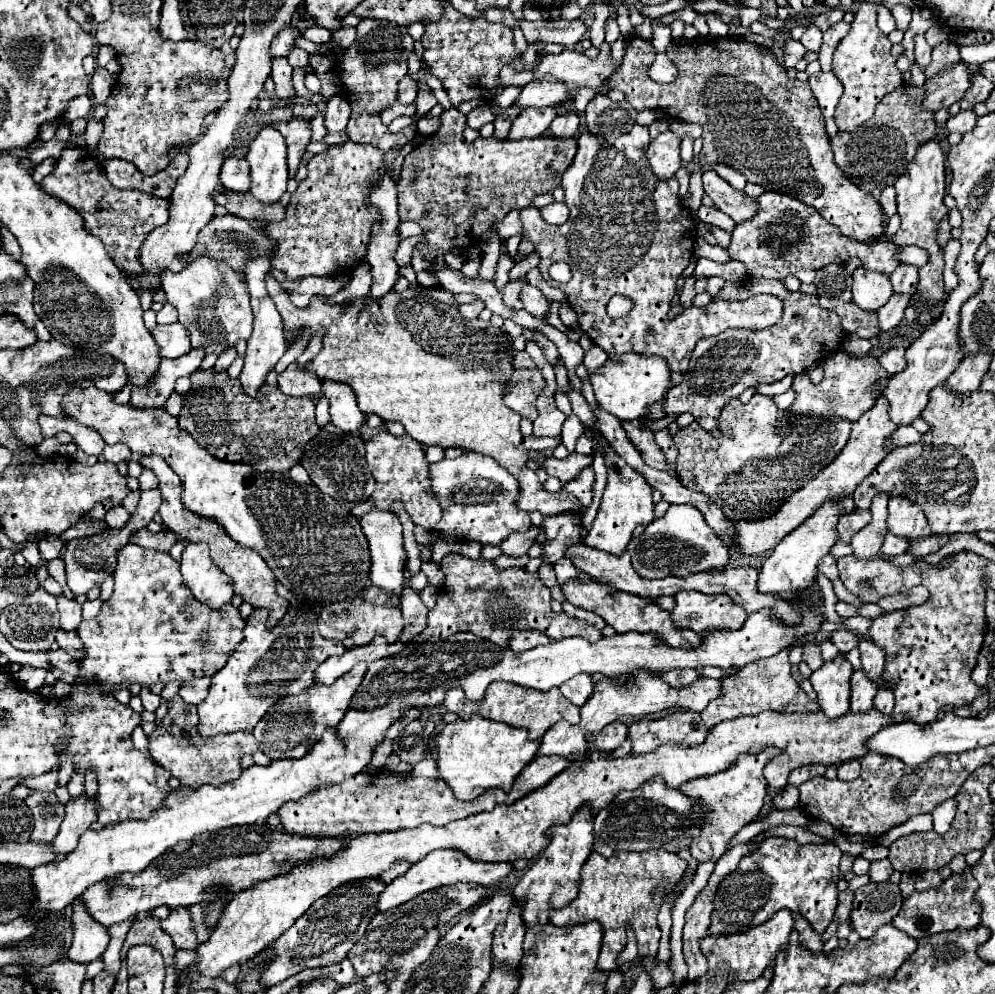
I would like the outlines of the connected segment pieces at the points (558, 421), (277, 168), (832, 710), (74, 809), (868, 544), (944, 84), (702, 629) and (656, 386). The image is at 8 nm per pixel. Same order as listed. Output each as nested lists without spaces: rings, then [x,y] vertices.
[[[526,343],[526,353],[532,357],[534,365],[542,371],[544,375],[544,389],[540,391],[538,399],[536,399],[536,409],[538,409],[538,417],[534,421],[534,437],[560,437],[562,433],[562,423],[566,419],[566,415],[556,407],[554,403],[554,395],[556,395],[556,377],[554,377],[554,369],[546,363],[542,349],[536,343]]]
[[[274,125],[262,127],[250,141],[246,155],[252,169],[252,195],[262,203],[276,203],[286,191],[286,143]]]
[[[842,655],[812,673],[810,683],[818,695],[822,713],[828,719],[844,717],[850,711],[850,675],[852,665],[848,665]]]
[[[86,795],[70,799],[66,805],[66,817],[60,825],[58,835],[52,839],[52,851],[60,857],[72,853],[78,845],[80,835],[96,821],[96,807],[94,801],[88,801]]]
[[[880,493],[872,499],[870,505],[870,513],[872,513],[872,521],[860,529],[858,533],[854,533],[850,545],[852,545],[852,555],[856,559],[870,559],[880,555],[880,545],[884,541],[886,531],[886,503],[888,503],[888,495]]]
[[[958,63],[954,67],[942,69],[936,77],[926,79],[922,109],[934,111],[934,113],[938,109],[948,109],[954,101],[958,101],[966,93],[970,85],[970,77],[976,71],[978,71],[978,65]]]
[[[680,591],[674,595],[674,609],[670,611],[670,619],[676,627],[682,627],[682,629],[690,629],[698,635],[708,635],[708,633],[714,633],[714,631],[720,631],[720,629],[740,629],[740,625],[744,623],[746,619],[746,611],[732,603],[730,597],[725,594],[719,595],[706,595],[706,593],[700,593],[700,591]]]
[[[626,353],[614,359],[608,359],[604,367],[590,375],[594,395],[604,411],[616,415],[620,421],[634,421],[646,417],[650,407],[660,403],[670,391],[670,369],[660,357],[640,357],[636,353]]]

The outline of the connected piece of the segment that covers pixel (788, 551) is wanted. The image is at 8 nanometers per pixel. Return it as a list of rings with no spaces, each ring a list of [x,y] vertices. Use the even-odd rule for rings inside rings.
[[[844,497],[842,501],[828,501],[812,517],[808,517],[800,527],[796,527],[792,533],[788,533],[766,557],[766,563],[760,569],[758,575],[758,591],[760,593],[772,593],[782,595],[788,593],[792,599],[802,599],[806,591],[814,585],[818,563],[820,559],[830,551],[830,547],[836,543],[836,523],[842,513],[850,513],[854,509],[852,497]]]

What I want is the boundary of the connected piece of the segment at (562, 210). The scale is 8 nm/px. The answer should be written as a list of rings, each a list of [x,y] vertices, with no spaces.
[[[554,201],[552,205],[542,207],[540,209],[540,215],[550,225],[562,225],[568,219],[568,207],[566,207],[566,203],[556,203]]]

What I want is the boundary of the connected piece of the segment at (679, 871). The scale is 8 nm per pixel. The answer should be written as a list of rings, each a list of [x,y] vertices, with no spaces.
[[[590,853],[584,863],[580,875],[588,875],[580,879],[578,897],[570,901],[568,909],[558,909],[552,913],[550,923],[556,927],[572,927],[580,923],[598,921],[602,925],[602,949],[598,957],[598,971],[604,973],[624,973],[624,965],[618,963],[618,953],[626,945],[626,929],[632,927],[638,939],[638,953],[642,957],[656,957],[660,927],[658,927],[658,911],[660,905],[674,885],[678,885],[684,877],[686,861],[676,853],[614,853],[612,857],[602,857],[600,853]]]

